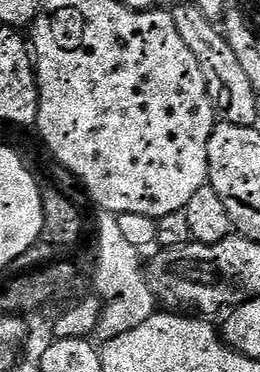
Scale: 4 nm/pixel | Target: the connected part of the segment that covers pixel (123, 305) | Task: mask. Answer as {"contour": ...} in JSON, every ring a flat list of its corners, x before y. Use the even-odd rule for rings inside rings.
{"contour":[[101,212,99,216,100,250,94,260,94,293,104,305,104,314,100,317,95,336,105,342,126,335,126,331,153,317,158,312,158,294,150,284,149,274,140,270,141,250,130,247,129,241,122,236,117,214]]}

